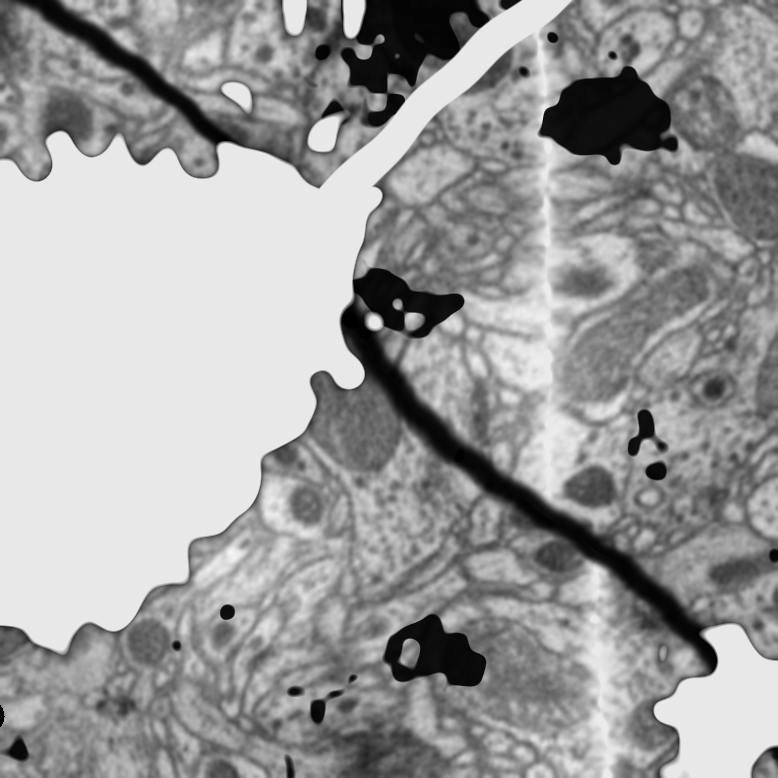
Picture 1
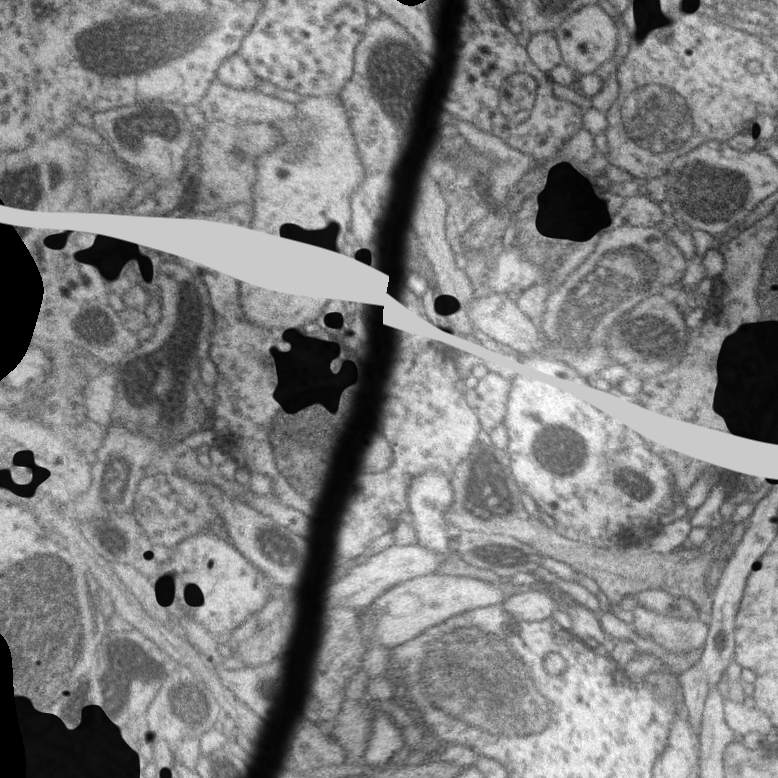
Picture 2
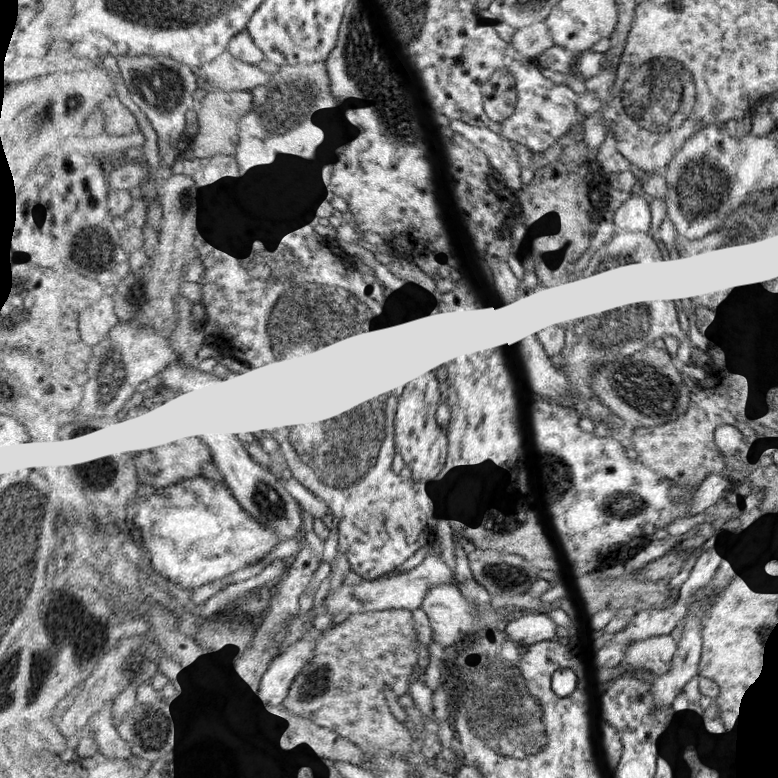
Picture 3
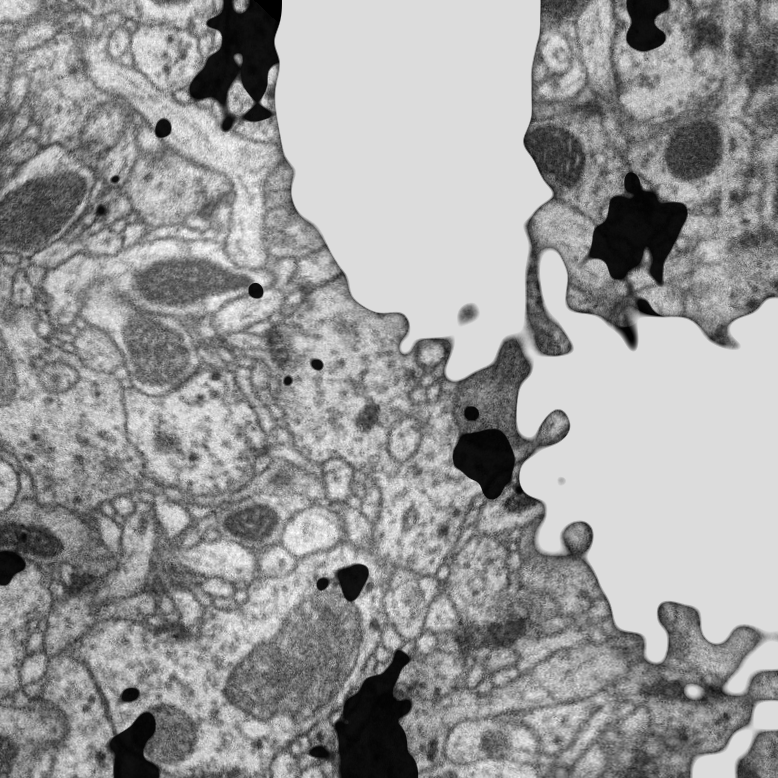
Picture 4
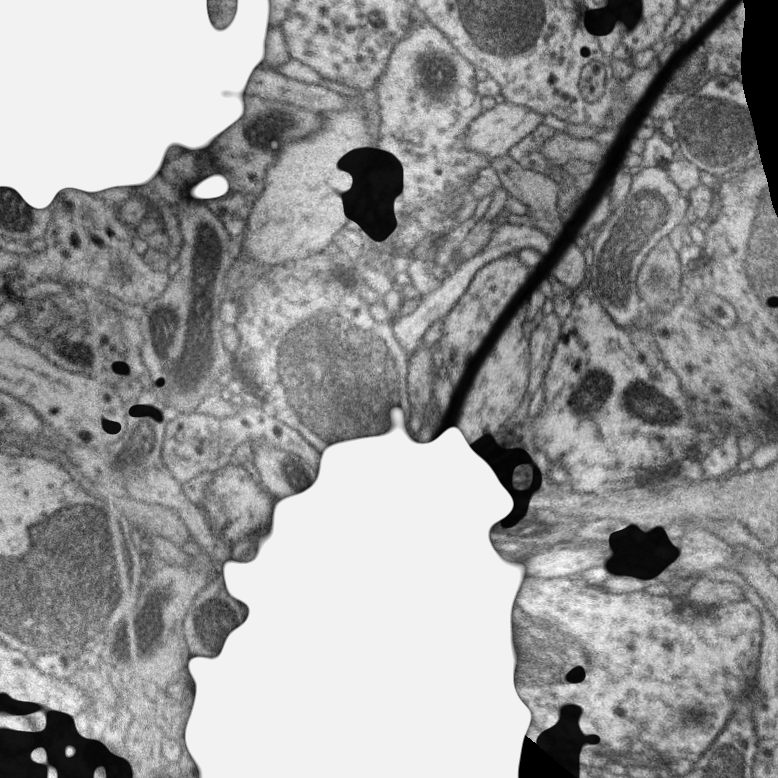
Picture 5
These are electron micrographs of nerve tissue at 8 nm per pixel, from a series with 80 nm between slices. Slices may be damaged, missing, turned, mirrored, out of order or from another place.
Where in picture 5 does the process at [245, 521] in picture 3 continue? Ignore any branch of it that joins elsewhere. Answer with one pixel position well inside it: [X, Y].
[235, 503]

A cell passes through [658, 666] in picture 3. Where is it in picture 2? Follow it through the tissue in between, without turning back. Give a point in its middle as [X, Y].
[677, 635]

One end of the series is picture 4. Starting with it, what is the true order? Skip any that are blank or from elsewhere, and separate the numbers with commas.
4, 1, 5, 2, 3

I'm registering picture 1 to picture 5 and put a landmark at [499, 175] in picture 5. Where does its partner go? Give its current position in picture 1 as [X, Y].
[431, 223]

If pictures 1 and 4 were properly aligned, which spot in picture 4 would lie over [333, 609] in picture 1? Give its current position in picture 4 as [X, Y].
[449, 580]

